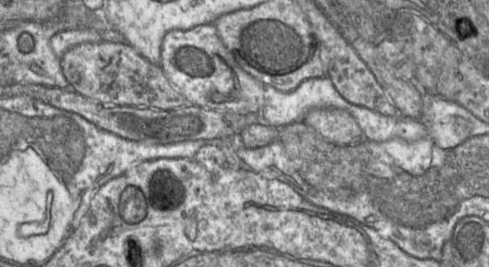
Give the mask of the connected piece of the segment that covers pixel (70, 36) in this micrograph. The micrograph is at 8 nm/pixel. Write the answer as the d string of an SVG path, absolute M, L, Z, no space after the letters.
M91 28L66 29L53 35L50 45L54 54L61 59L72 47L82 43L98 43L100 41L125 43L124 37L113 29L98 31Z

